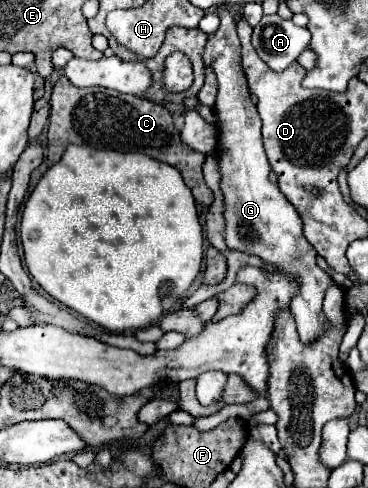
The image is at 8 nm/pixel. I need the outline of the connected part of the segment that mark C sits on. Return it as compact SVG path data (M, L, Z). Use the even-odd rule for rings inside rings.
M60 77L52 89L50 99L50 123L48 123L48 159L50 163L60 161L66 145L84 145L92 149L114 149L124 153L142 153L156 161L164 161L182 173L184 183L192 189L198 205L212 205L214 193L206 187L202 179L204 155L188 147L180 131L172 123L172 115L166 107L142 101L134 95L124 95L116 89L106 87L74 87L66 77Z

